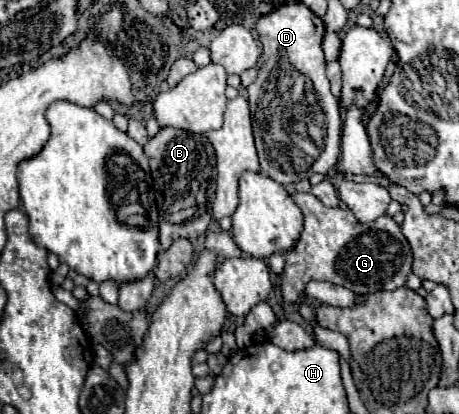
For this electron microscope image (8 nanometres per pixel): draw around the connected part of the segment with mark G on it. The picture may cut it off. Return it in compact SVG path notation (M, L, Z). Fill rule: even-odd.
M293 191L291 199L299 205L299 209L305 215L305 229L301 233L299 243L289 253L285 253L287 261L285 261L285 271L281 275L281 295L283 295L285 303L289 303L289 305L299 303L301 297L305 295L305 285L311 279L331 281L331 283L347 287L347 289L351 289L359 295L377 293L377 291L393 291L393 289L405 287L407 275L411 273L413 253L411 253L411 247L409 247L407 239L401 233L401 227L395 223L395 219L391 215L383 215L383 217L375 219L373 223L359 223L355 219L355 215L351 213L351 209L347 209L347 207L325 207L311 193Z

